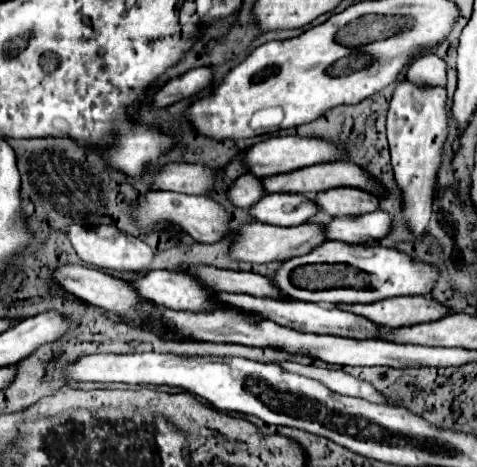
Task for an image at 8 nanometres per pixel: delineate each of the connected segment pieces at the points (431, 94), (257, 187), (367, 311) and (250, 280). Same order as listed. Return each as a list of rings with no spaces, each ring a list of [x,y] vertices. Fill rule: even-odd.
[[[400,82],[390,100],[388,144],[392,154],[392,168],[398,186],[406,198],[406,222],[416,234],[424,234],[434,202],[434,180],[442,162],[442,148],[448,136],[448,110],[444,88],[416,88],[410,82]]]
[[[252,174],[240,176],[240,178],[230,186],[230,200],[232,200],[236,206],[242,206],[242,208],[254,206],[264,194],[266,194],[266,188],[262,188],[262,178],[252,176]]]
[[[398,296],[372,304],[338,304],[338,308],[366,316],[368,320],[386,328],[434,322],[440,316],[450,314],[450,308],[428,296]]]
[[[196,266],[190,270],[198,280],[204,284],[210,284],[218,292],[242,292],[250,296],[272,296],[272,298],[284,298],[290,300],[288,296],[282,296],[278,288],[274,288],[272,280],[256,274],[256,272],[234,272],[234,270],[222,270],[214,266]]]

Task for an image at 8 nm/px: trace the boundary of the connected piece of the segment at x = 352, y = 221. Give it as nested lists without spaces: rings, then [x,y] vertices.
[[[318,212],[310,218],[310,222],[318,222],[326,228],[328,240],[340,240],[350,244],[364,244],[370,240],[382,240],[388,236],[392,228],[390,212],[370,212],[356,218],[334,218],[326,212]]]

